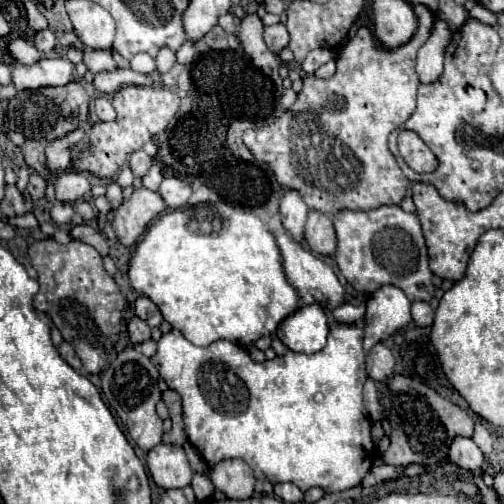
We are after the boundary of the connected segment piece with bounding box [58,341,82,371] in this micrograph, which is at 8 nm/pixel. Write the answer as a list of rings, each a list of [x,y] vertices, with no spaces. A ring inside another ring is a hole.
[[[66,341],[58,347],[58,351],[60,351],[60,357],[72,367],[72,369],[76,369],[76,371],[80,371],[82,369],[82,363],[80,363],[80,359],[76,357],[76,353],[74,353],[74,349],[72,349],[72,345],[68,345]]]

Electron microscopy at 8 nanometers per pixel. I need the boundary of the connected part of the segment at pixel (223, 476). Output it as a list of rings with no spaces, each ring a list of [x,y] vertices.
[[[240,459],[220,461],[210,469],[210,481],[218,491],[222,491],[228,499],[248,499],[254,493],[254,473],[250,465]]]

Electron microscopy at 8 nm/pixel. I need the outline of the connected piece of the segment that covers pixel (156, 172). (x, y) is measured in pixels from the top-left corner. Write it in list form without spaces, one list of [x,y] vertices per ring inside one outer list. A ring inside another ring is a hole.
[[[154,163],[154,165],[150,167],[150,171],[148,171],[148,175],[142,179],[142,183],[144,183],[144,187],[148,187],[148,189],[156,191],[156,189],[160,187],[162,179],[164,179],[164,173],[162,173],[162,165],[160,165],[160,163]]]

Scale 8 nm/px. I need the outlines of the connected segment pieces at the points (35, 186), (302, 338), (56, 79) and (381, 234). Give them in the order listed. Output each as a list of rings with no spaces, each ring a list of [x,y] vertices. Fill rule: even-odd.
[[[32,173],[30,175],[30,183],[28,183],[28,193],[30,197],[36,201],[36,199],[42,199],[44,197],[44,191],[46,191],[46,181],[44,177],[40,177],[38,173]]]
[[[320,303],[302,305],[276,329],[276,337],[296,353],[316,353],[326,345],[328,319]]]
[[[62,57],[40,59],[30,67],[16,65],[12,71],[12,83],[18,89],[62,87],[62,85],[68,85],[70,81],[74,81],[74,63]]]
[[[394,205],[372,211],[338,211],[332,219],[338,237],[334,259],[340,273],[358,293],[372,295],[380,285],[390,283],[402,289],[410,301],[430,301],[434,297],[426,243],[414,213],[406,213]]]

